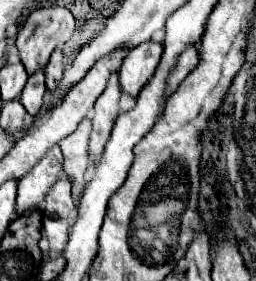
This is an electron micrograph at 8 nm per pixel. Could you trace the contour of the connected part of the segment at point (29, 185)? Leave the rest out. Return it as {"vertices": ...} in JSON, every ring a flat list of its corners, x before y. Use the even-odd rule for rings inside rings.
{"vertices":[[58,146,50,148,38,164,18,182,18,198,16,198,16,214,28,214,34,208,40,208,44,202,44,194,50,190,52,182,62,174,62,152]]}

